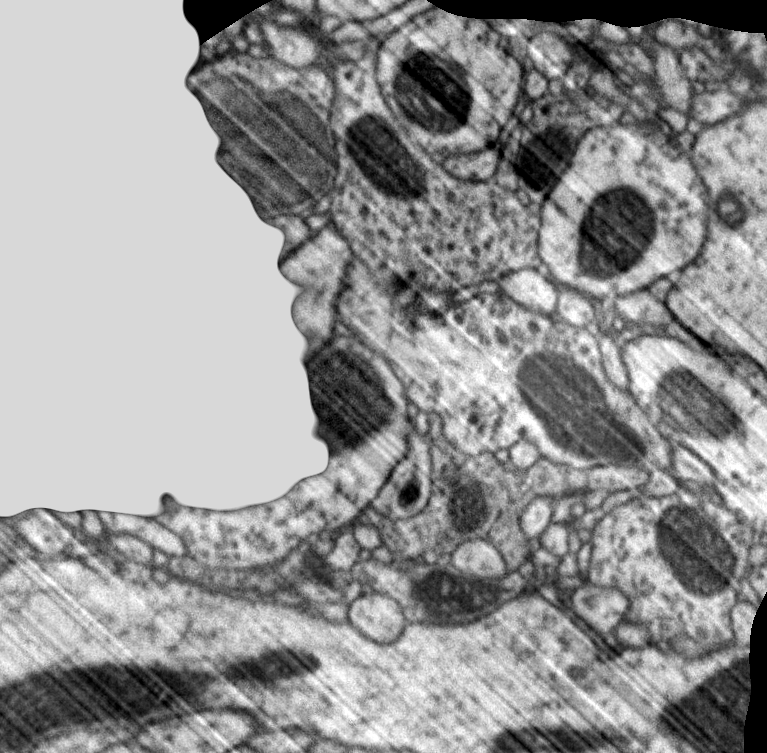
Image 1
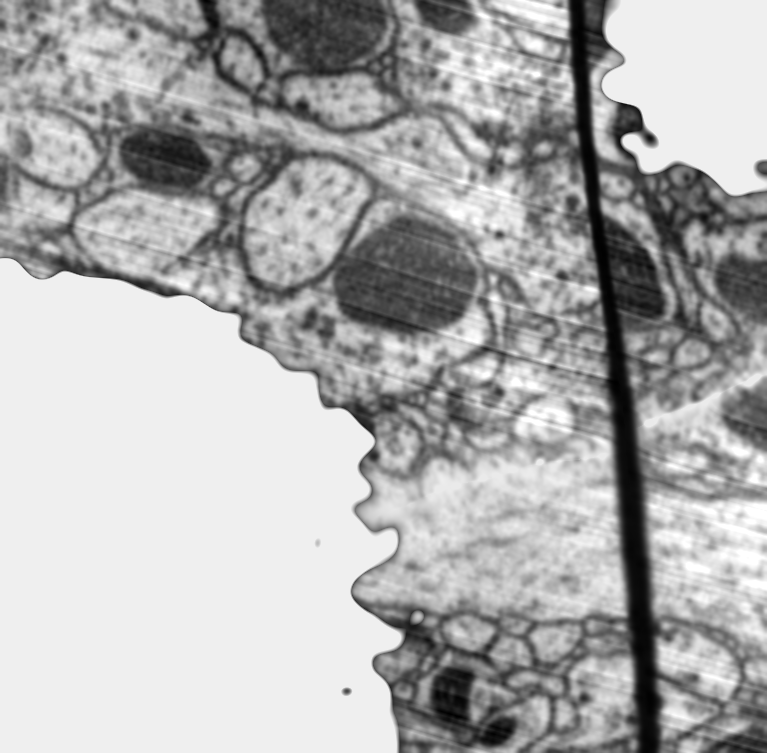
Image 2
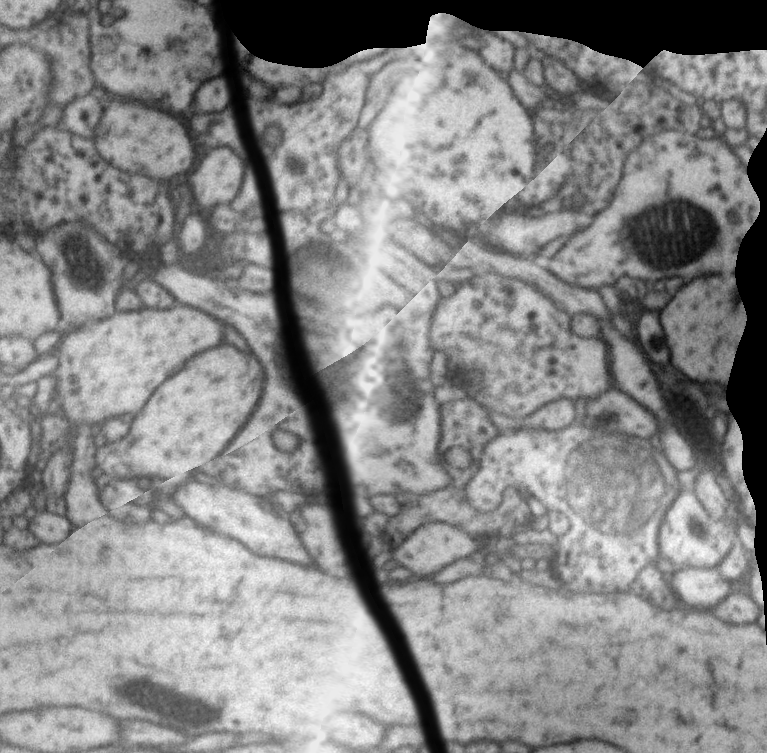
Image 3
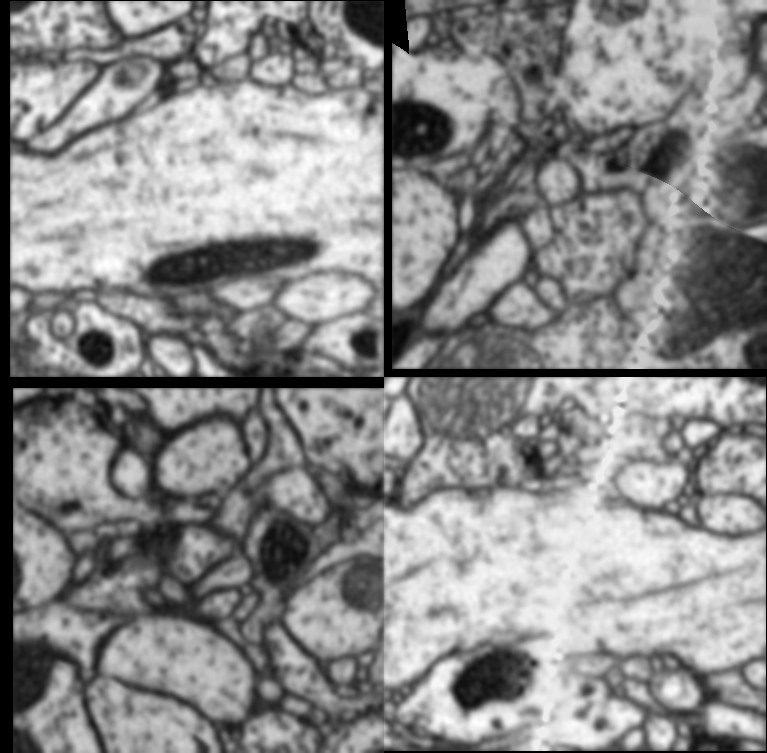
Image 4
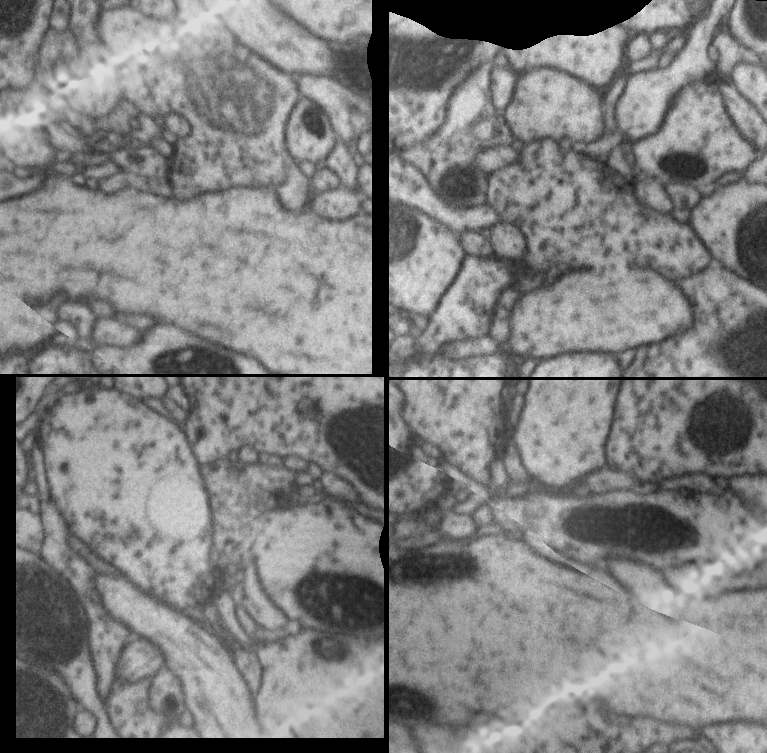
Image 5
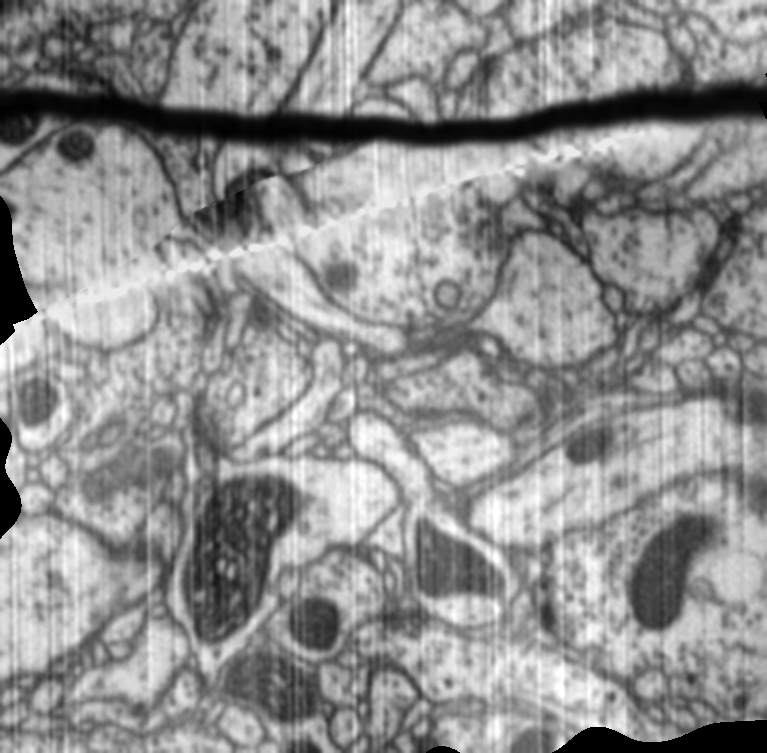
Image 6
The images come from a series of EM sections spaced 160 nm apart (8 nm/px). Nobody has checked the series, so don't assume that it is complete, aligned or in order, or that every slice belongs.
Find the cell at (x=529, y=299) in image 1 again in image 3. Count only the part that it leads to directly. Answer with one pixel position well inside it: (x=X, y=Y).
(x=523, y=235)

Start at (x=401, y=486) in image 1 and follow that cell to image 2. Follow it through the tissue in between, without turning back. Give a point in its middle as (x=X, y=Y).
(x=478, y=372)

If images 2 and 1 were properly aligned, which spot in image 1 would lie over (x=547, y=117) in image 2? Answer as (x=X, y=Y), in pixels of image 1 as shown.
(x=474, y=250)

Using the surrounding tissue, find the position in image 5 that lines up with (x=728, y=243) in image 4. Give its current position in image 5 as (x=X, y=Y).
(x=743, y=307)

